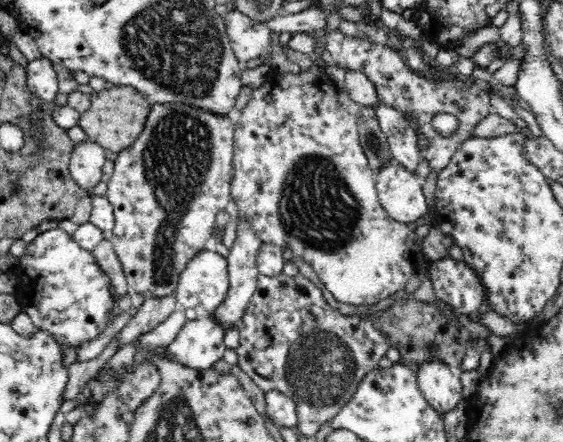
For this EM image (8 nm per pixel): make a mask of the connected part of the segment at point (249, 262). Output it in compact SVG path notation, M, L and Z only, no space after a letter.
M239 223L236 231L236 239L230 248L230 253L226 257L228 260L228 277L230 280L230 287L226 294L225 300L219 308L216 308L212 314L225 329L228 326L241 325L241 316L249 304L249 300L256 291L259 278L259 269L257 268L257 254L261 248L261 239L249 229L247 223Z

